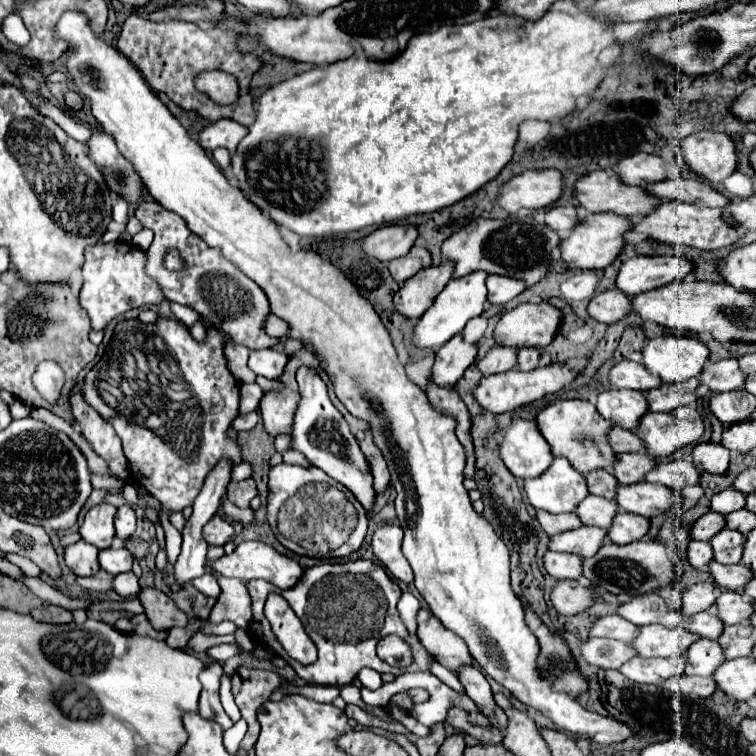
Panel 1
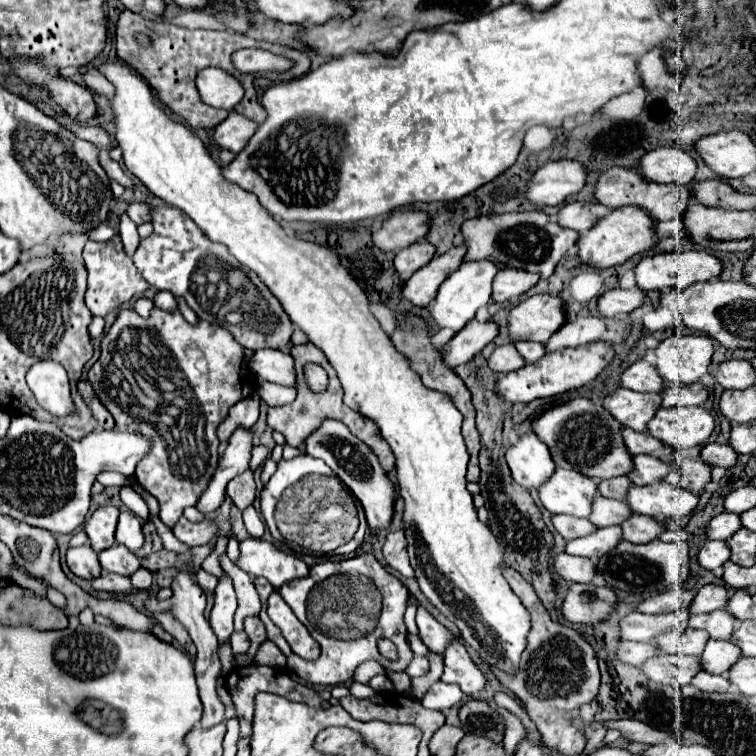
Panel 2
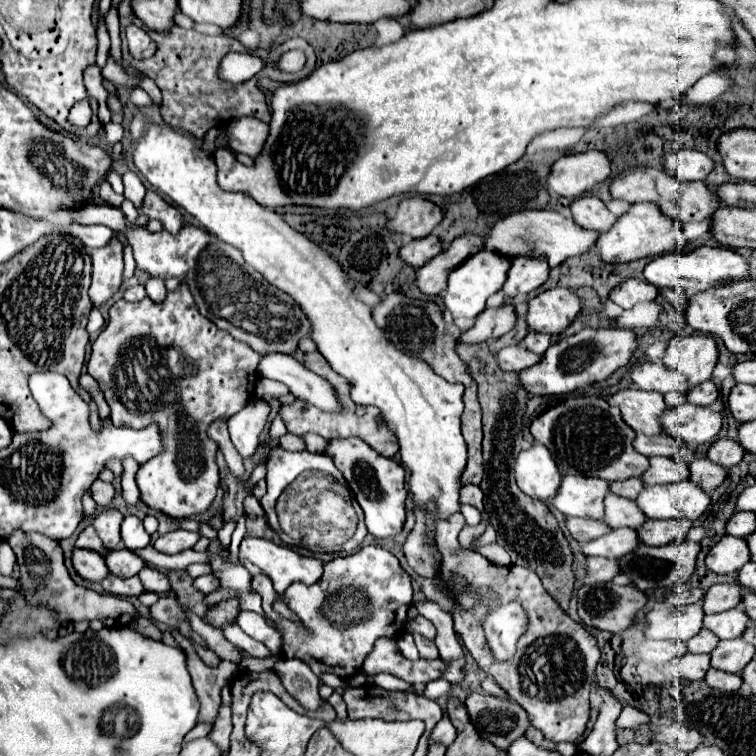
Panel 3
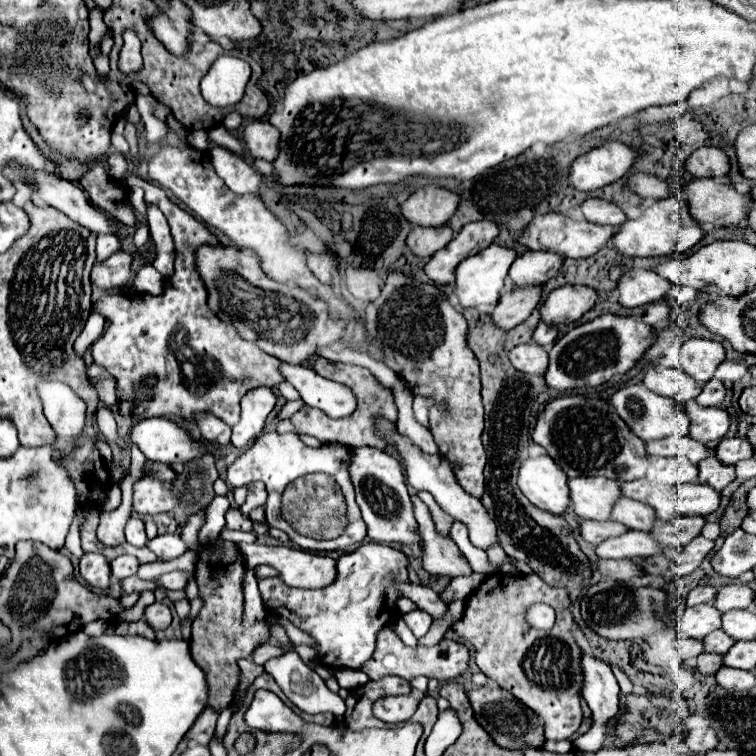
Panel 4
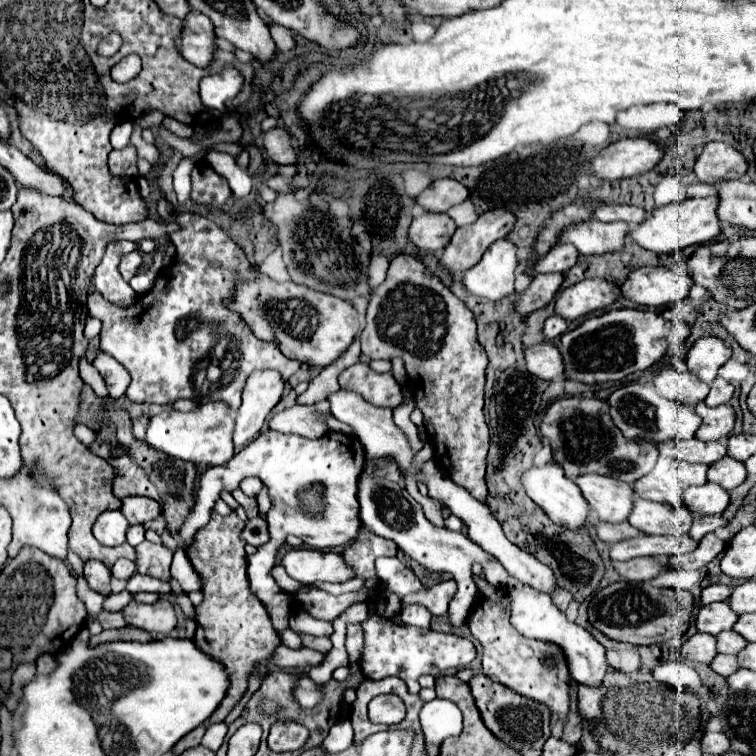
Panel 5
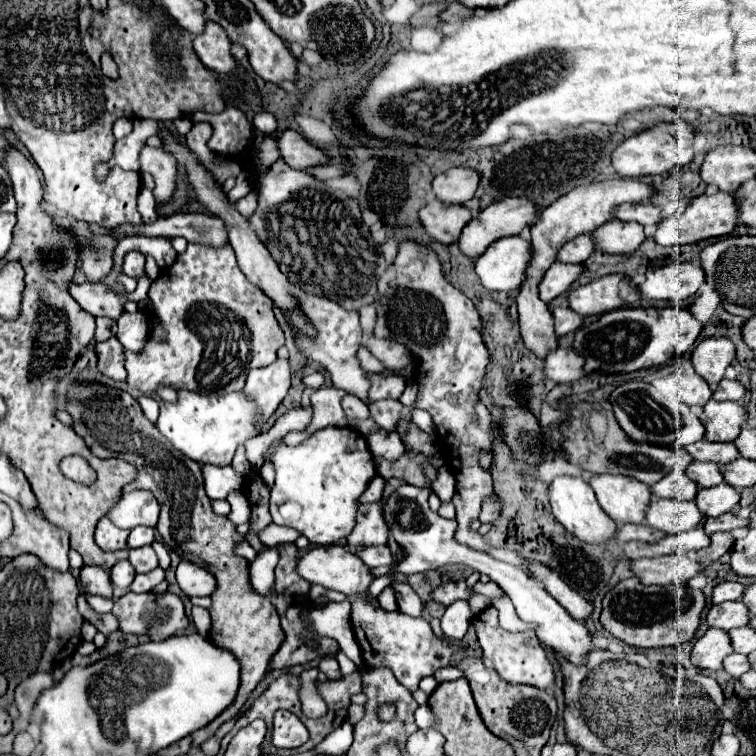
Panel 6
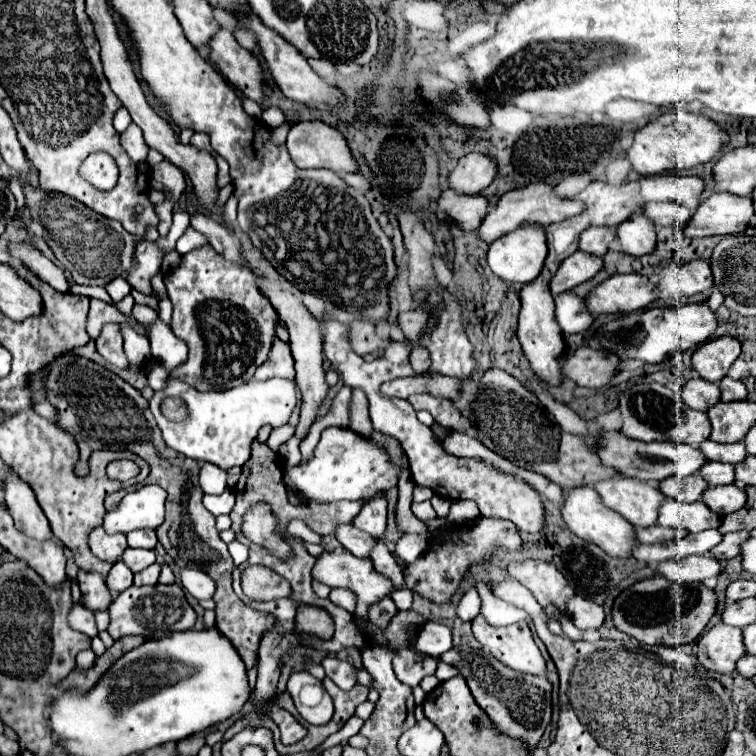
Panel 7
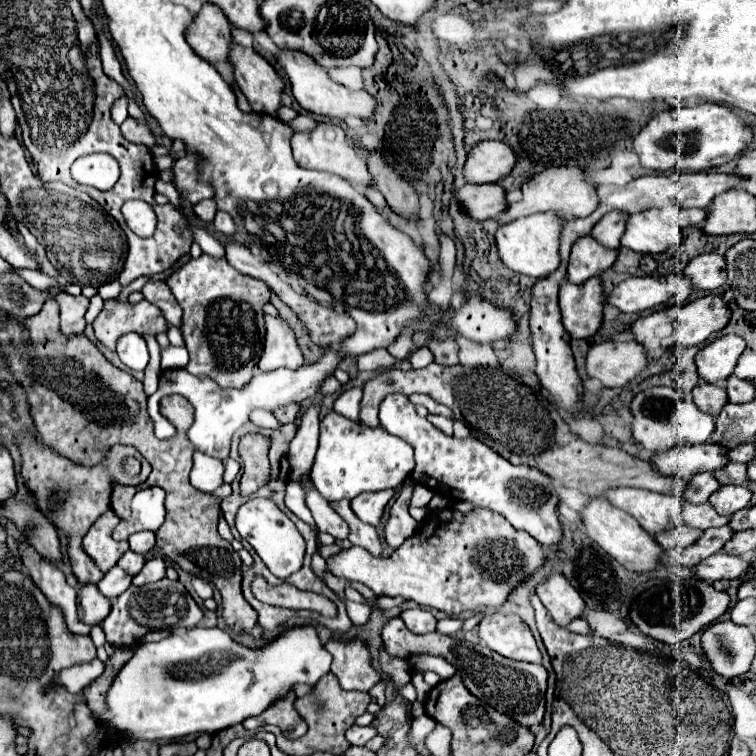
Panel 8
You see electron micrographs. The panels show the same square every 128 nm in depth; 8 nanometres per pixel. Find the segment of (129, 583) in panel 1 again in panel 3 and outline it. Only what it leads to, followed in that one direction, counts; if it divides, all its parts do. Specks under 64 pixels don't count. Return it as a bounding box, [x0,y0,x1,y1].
[138,566,170,594]

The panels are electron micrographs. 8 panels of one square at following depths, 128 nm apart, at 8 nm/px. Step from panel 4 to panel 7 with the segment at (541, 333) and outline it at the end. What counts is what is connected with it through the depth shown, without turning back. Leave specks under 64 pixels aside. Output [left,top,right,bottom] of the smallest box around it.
[554,292,592,336]

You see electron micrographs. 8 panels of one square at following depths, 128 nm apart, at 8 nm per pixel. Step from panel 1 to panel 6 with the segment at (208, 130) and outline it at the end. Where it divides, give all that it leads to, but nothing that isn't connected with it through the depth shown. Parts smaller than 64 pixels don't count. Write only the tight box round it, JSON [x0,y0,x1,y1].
[278,130,326,170]

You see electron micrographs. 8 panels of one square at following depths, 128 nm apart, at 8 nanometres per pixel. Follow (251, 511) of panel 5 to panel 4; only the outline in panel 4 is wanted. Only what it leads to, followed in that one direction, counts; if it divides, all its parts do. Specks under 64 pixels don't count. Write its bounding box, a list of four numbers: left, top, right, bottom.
[226,510,252,530]

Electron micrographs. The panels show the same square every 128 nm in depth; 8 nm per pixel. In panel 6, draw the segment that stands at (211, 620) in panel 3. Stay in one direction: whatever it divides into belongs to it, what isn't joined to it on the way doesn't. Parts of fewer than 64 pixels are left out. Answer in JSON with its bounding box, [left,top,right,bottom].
[66,384,284,748]

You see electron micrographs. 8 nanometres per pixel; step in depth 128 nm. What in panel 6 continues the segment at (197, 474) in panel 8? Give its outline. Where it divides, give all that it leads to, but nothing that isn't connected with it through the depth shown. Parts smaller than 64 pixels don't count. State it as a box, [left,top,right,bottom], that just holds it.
[202,466,241,500]

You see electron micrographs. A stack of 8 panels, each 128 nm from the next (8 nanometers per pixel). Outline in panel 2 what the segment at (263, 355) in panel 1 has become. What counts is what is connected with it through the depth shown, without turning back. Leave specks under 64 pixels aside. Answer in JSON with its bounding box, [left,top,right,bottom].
[250,350,296,386]

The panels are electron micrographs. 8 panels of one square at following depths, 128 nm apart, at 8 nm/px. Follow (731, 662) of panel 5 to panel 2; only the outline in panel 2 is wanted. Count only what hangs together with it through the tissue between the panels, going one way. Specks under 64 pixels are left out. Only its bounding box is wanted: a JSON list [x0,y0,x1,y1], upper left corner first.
[640,654,702,688]

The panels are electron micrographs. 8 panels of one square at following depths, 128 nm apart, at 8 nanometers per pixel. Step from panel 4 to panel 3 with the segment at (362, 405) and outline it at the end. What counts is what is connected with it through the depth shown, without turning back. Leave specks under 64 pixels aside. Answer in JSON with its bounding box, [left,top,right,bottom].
[278,352,398,458]

